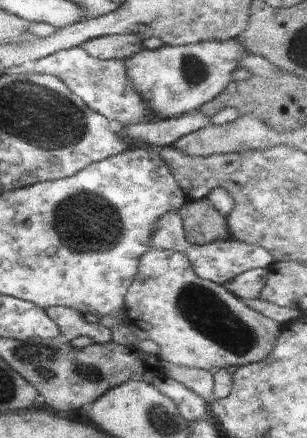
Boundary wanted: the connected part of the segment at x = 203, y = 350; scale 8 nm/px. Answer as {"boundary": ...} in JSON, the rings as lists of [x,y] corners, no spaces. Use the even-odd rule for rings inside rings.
{"boundary":[[[152,248],[139,259],[136,278],[125,294],[125,311],[135,330],[142,329],[147,338],[160,346],[159,358],[172,364],[208,370],[241,367],[265,361],[275,349],[282,327],[275,320],[254,310],[224,285],[199,277],[185,254]]]}

